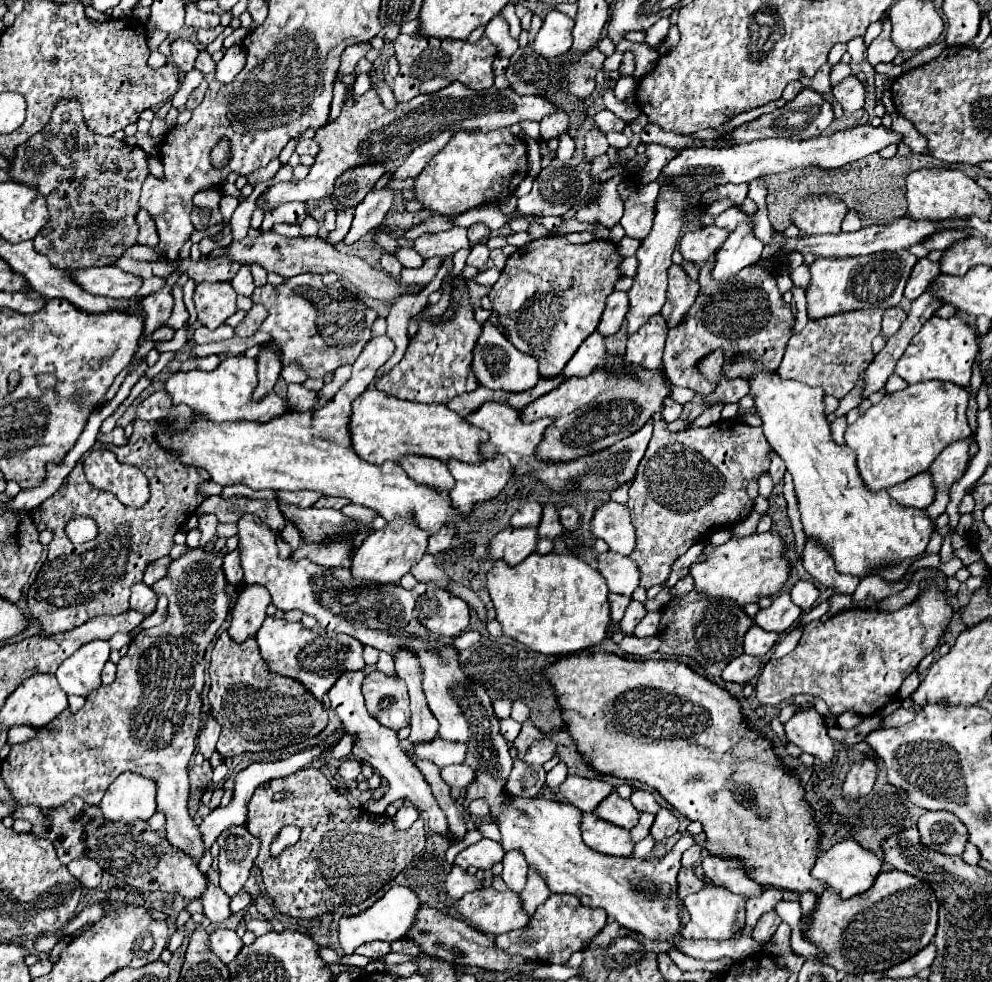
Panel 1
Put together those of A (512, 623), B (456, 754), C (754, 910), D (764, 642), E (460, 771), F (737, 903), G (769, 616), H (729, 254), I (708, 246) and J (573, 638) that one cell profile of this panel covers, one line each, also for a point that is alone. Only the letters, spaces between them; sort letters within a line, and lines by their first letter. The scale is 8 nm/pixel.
A J
B
C
D
E
F
G
H
I

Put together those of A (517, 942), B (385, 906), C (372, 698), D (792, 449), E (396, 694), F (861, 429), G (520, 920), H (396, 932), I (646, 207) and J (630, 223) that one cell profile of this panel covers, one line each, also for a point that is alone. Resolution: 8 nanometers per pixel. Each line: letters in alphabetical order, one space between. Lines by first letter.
A
B H
C E
D
F
G
I J

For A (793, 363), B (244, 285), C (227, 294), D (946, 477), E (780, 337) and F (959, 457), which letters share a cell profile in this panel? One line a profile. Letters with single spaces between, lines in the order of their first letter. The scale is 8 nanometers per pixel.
A
B
C
D F
E

